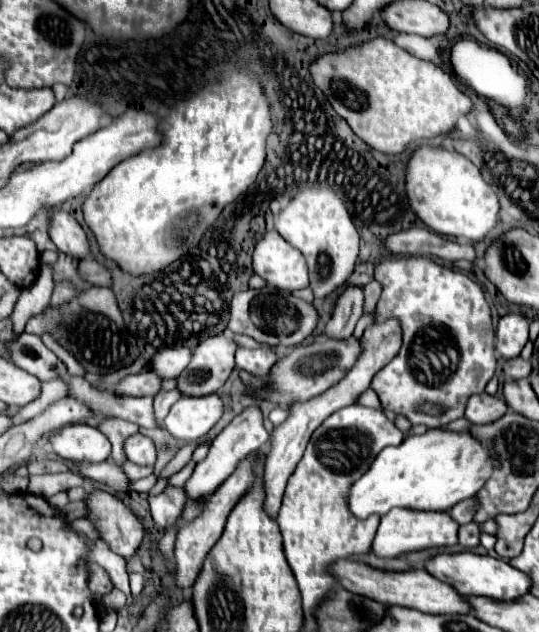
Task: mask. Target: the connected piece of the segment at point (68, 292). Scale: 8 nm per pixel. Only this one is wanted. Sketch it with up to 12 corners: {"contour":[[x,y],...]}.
{"contour":[[59,283],[49,305],[61,305],[79,291],[69,283]]}

